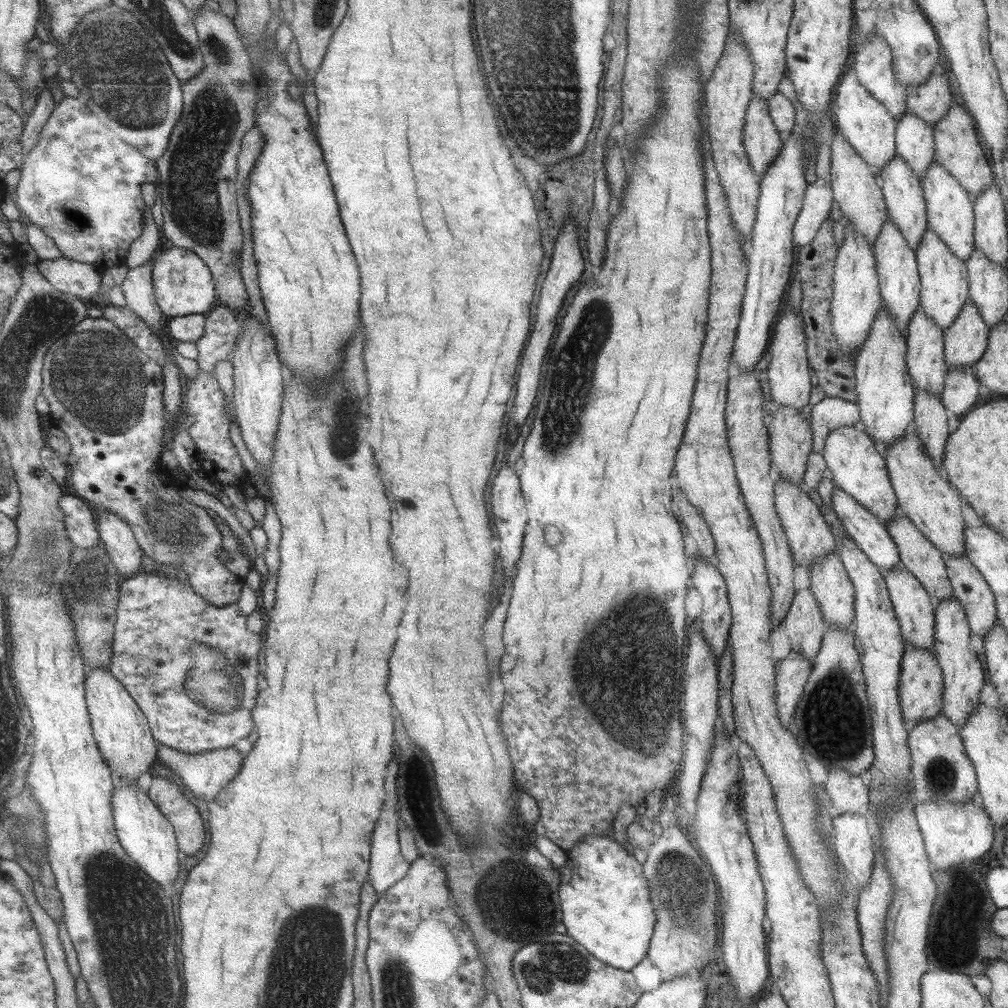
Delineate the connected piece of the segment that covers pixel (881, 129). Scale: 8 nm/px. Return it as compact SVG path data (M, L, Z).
M853 65L850 66L847 73L842 74L837 85L837 97L834 100L834 104L836 104L836 108L834 108L836 126L844 134L844 138L847 138L848 142L854 146L854 150L862 156L862 160L867 162L868 166L874 169L878 176L880 170L886 166L886 162L890 162L894 156L897 156L895 143L896 120L858 82L858 74L856 74Z

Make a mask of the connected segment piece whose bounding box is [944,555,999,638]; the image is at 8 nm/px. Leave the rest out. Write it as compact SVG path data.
M944 556L953 594L966 612L974 636L984 638L999 622L994 593L978 568L964 556Z

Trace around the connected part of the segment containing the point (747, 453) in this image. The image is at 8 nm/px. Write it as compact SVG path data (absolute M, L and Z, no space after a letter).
M739 372L738 376L730 377L727 384L727 405L725 410L725 423L727 426L727 435L729 448L735 463L736 477L745 500L745 504L749 510L750 517L754 522L754 527L758 532L764 550L764 558L766 558L766 570L768 570L768 578L771 586L771 602L772 602L772 631L783 624L788 610L797 594L794 587L794 562L793 554L790 550L790 542L788 536L782 529L781 521L777 516L775 508L775 484L770 478L771 469L771 439L768 436L768 429L764 425L764 396L760 382L753 375L753 372Z

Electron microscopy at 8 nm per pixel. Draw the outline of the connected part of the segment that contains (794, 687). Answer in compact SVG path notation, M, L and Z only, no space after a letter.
M793 649L788 656L777 662L776 704L778 704L778 716L784 728L788 728L794 718L812 666L812 660Z

